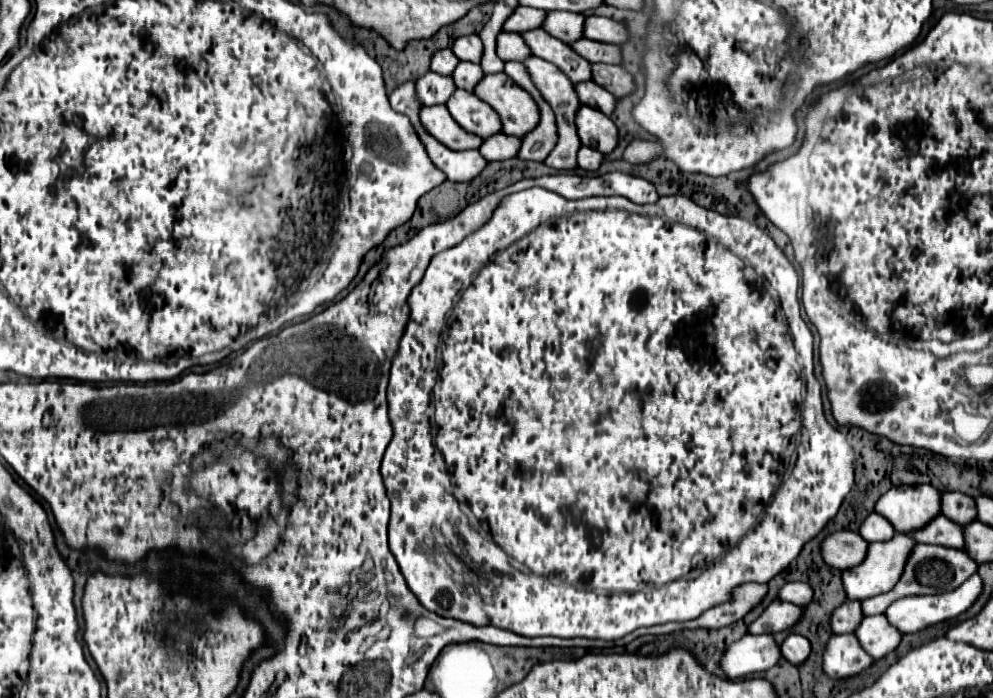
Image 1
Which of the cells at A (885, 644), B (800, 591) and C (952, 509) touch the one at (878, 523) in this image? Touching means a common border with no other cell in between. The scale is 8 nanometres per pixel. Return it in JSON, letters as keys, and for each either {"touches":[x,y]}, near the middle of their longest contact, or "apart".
{"A":"apart","B":"apart","C":"apart"}

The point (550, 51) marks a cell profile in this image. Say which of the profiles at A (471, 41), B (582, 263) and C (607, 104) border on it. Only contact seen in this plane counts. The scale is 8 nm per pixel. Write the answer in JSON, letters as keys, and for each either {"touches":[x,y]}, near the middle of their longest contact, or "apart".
{"A":"apart","B":"apart","C":{"touches":[582,81]}}

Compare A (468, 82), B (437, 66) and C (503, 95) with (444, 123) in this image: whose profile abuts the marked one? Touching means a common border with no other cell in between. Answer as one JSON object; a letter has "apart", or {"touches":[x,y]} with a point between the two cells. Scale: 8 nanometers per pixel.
{"A":"apart","B":"apart","C":"apart"}

